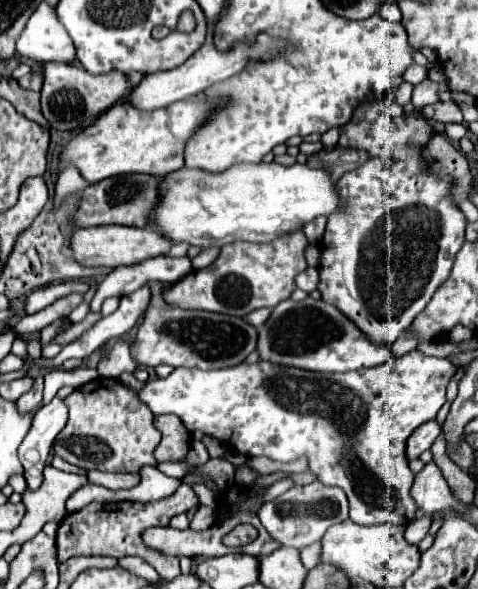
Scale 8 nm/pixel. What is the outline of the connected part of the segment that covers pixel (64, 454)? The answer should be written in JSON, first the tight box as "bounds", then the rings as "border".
{"bounds":[53,377,161,473],"border":[[[97,377],[77,387],[65,397],[65,403],[69,407],[69,421],[53,443],[61,459],[81,469],[111,473],[139,473],[145,465],[157,465],[153,449],[161,441],[161,433],[153,425],[153,413],[139,399],[135,389],[123,385],[119,379]]]}

